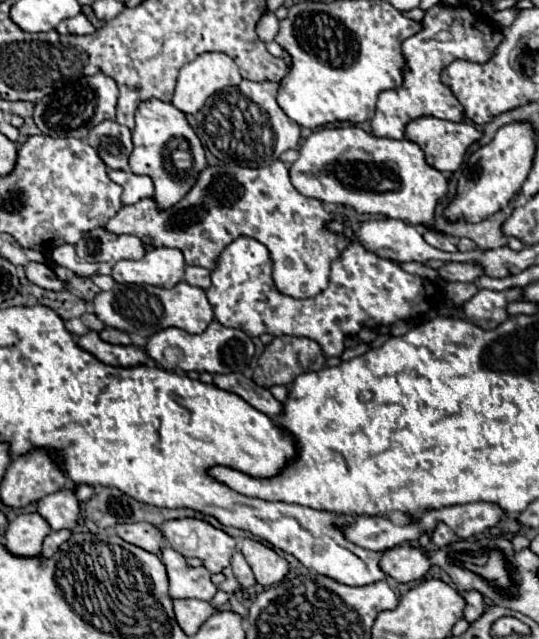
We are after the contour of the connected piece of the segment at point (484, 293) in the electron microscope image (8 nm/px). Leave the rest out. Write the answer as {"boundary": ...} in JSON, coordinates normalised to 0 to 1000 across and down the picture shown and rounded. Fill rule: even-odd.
{"boundary":[[[948,451],[933,457],[911,457],[911,454],[889,454],[863,479],[859,488],[866,491],[863,498],[896,516],[915,516],[929,504],[941,501],[941,485],[937,479],[944,469],[963,469],[967,466],[967,451]]]}

